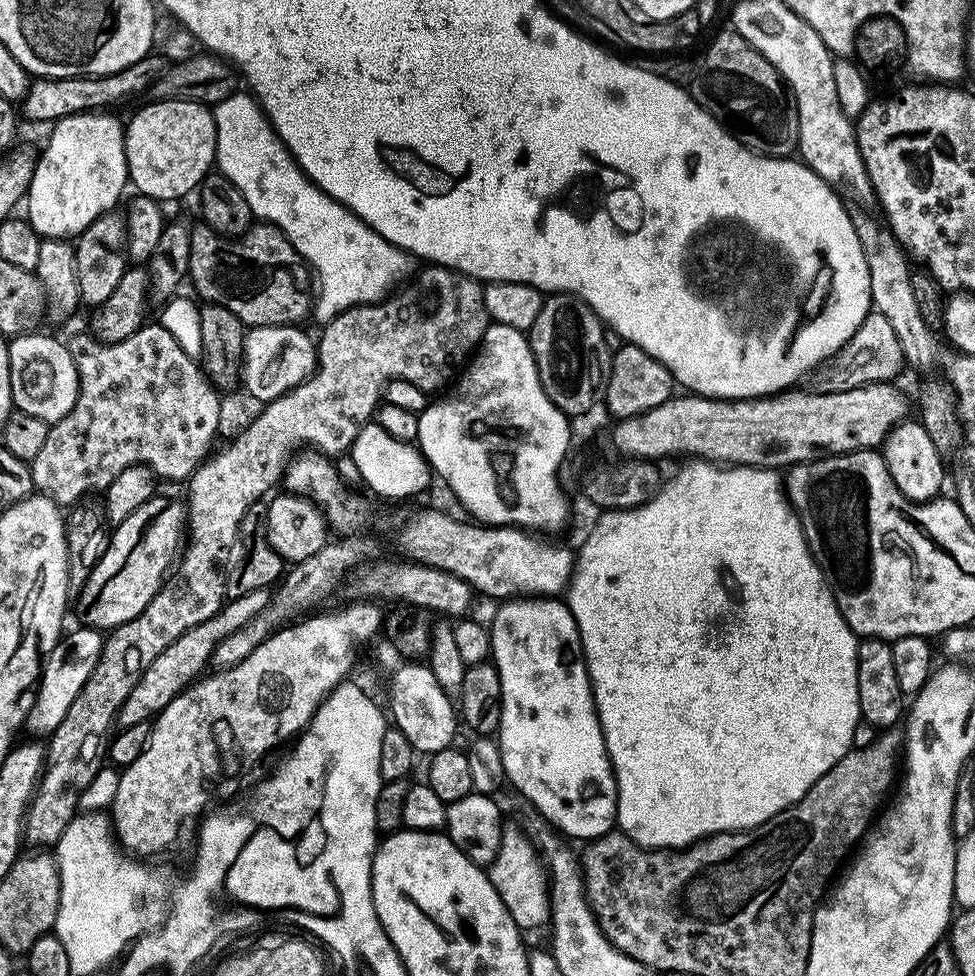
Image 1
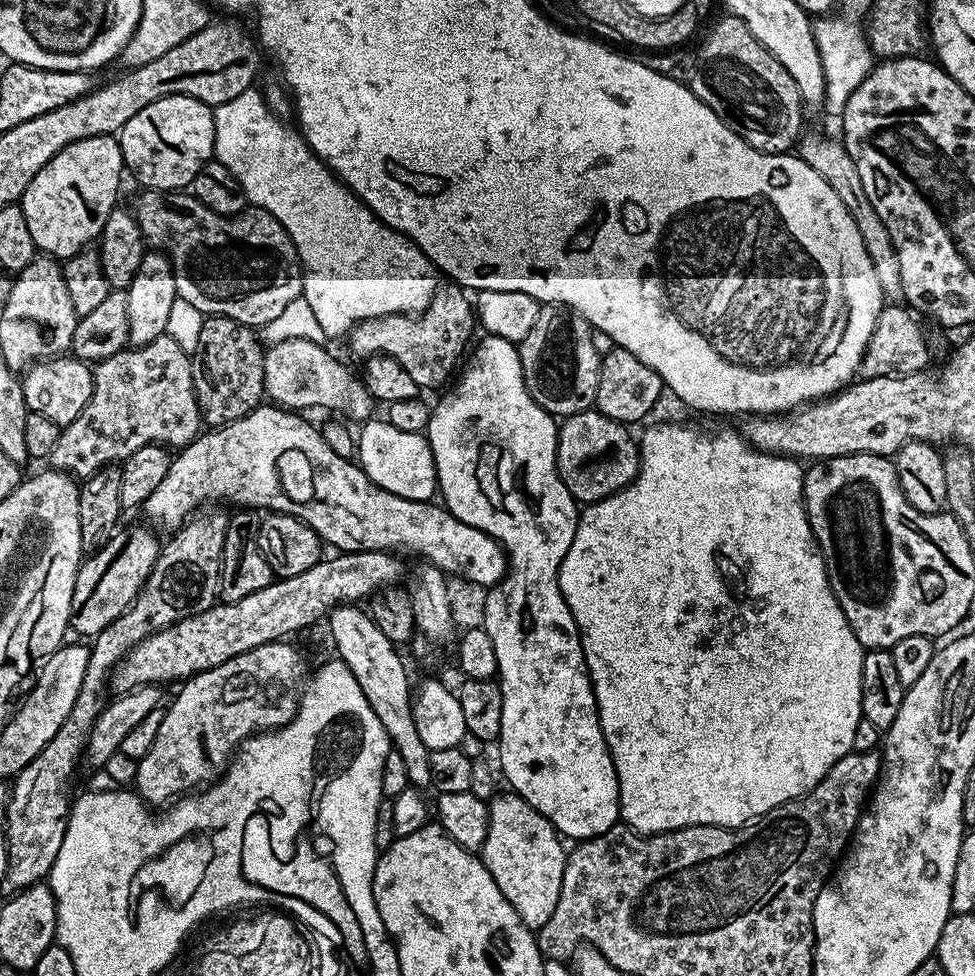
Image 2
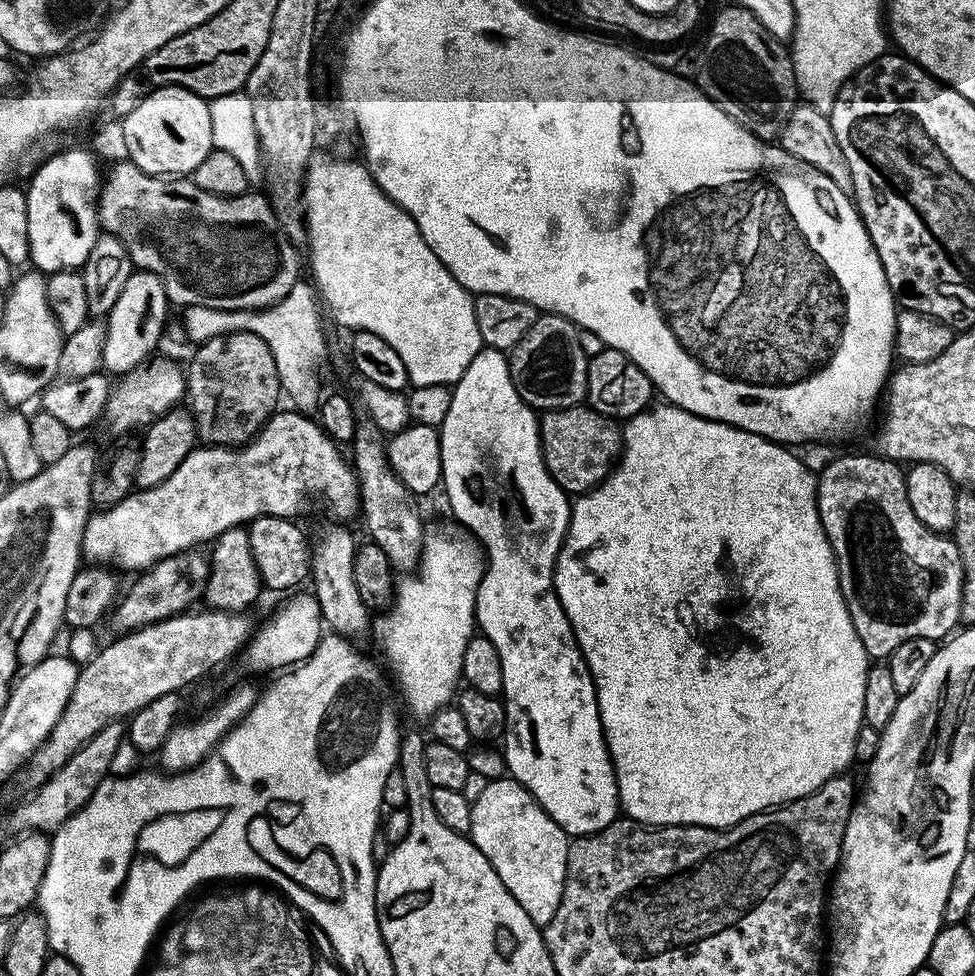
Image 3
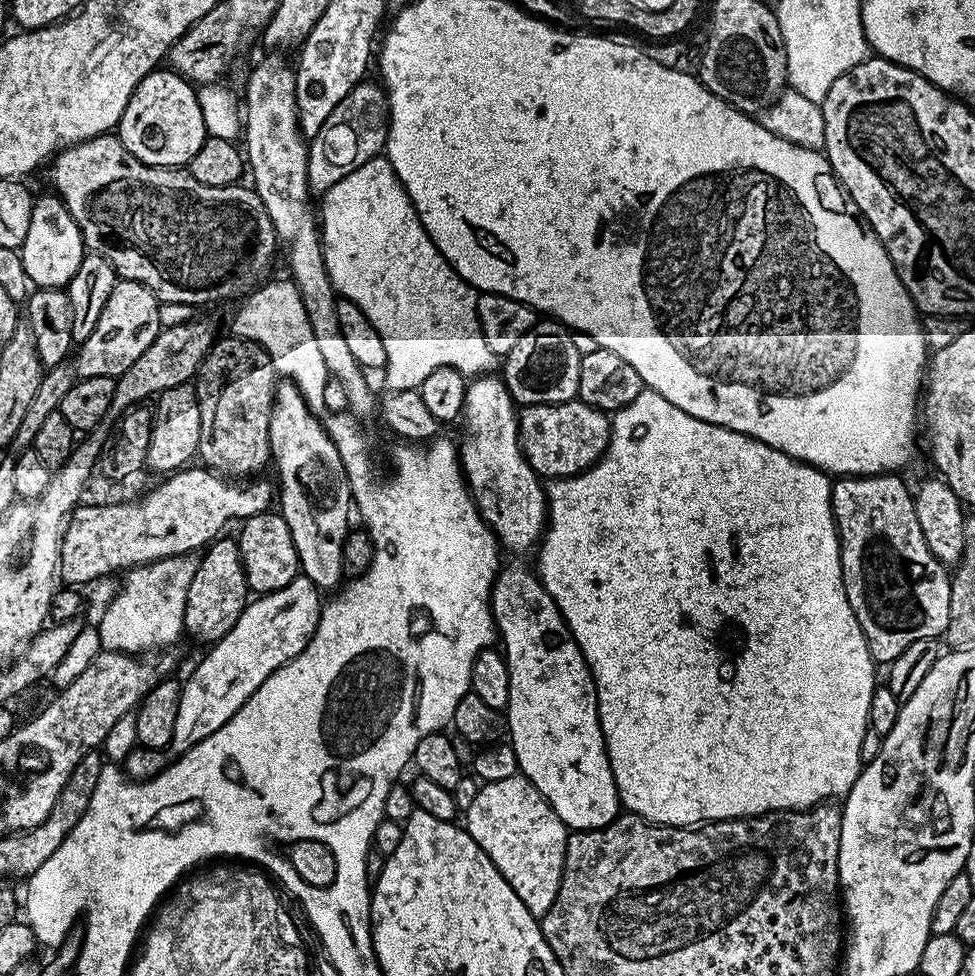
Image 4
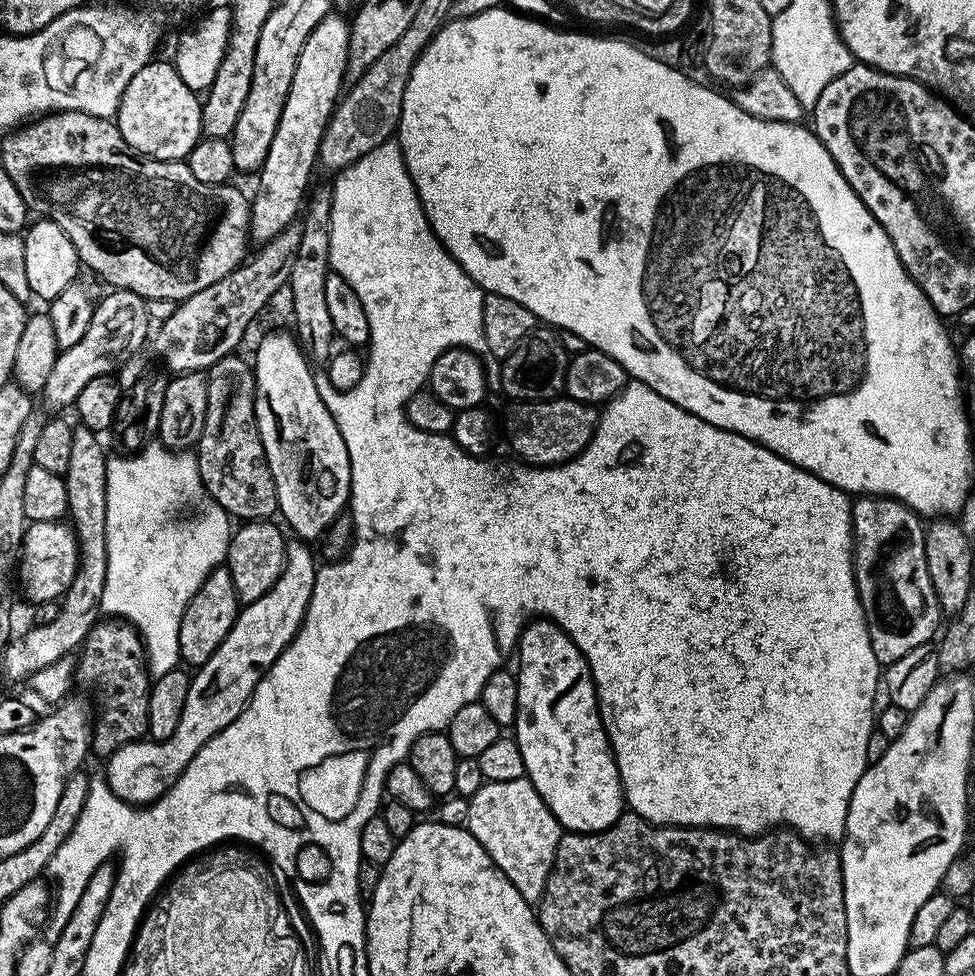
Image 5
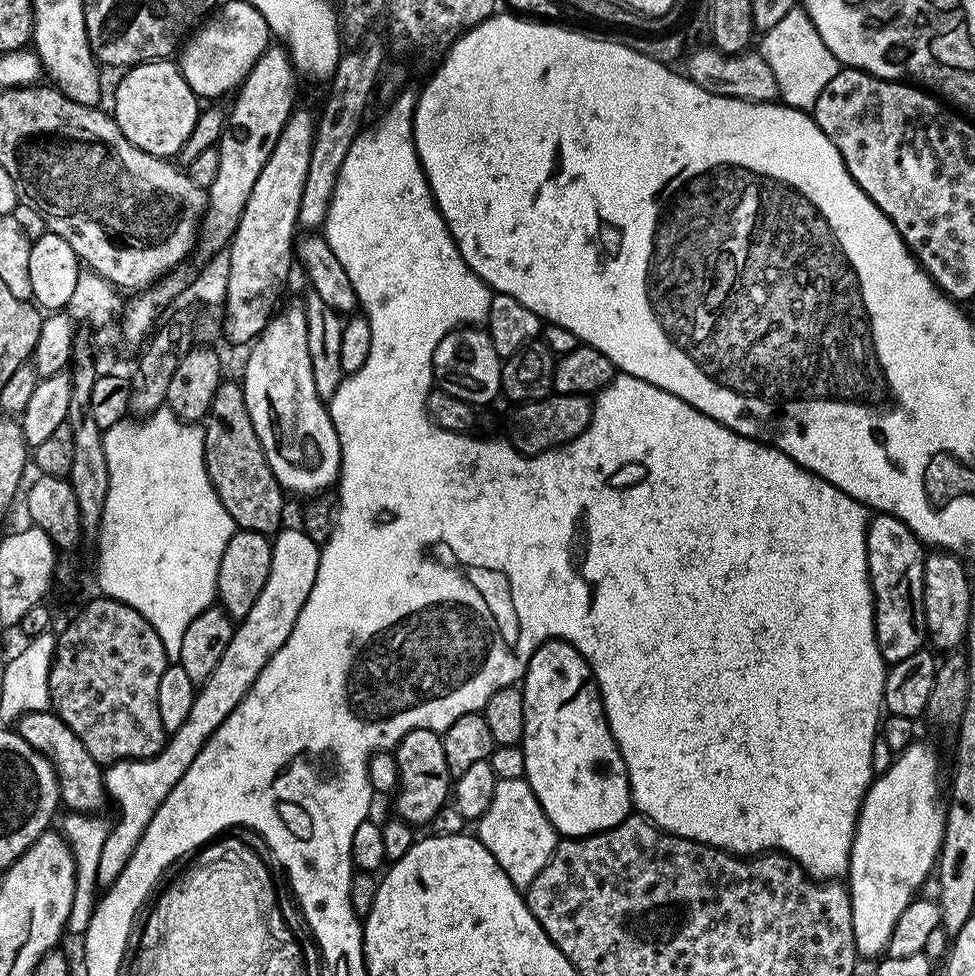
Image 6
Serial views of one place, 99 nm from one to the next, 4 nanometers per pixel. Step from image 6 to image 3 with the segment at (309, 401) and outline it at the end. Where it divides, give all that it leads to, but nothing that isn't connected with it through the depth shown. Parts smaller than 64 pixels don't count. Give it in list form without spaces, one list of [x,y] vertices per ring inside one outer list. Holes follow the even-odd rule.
[[[328,522],[328,525],[320,532],[320,537],[314,540],[314,551],[310,556],[310,585],[311,591],[316,597],[320,614],[325,625],[328,624],[333,633],[345,638],[357,638],[363,632],[367,633],[370,628],[370,610],[362,602],[362,594],[358,594],[358,586],[354,586],[354,554],[358,547],[358,540],[355,540],[347,532],[345,525],[340,522]]]

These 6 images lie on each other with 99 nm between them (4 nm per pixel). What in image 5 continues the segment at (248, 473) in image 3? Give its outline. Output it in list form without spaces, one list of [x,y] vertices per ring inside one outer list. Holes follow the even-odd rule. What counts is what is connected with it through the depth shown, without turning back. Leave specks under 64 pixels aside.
[[[33,520],[24,530],[23,552],[24,557],[21,560],[19,557],[18,568],[20,564],[20,584],[24,587],[25,598],[32,600],[33,605],[60,600],[65,590],[70,586],[70,582],[74,582],[74,574],[78,570],[80,544],[76,541],[76,529],[72,527],[71,523],[64,520],[47,520],[46,522]]]

